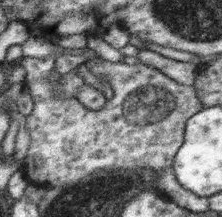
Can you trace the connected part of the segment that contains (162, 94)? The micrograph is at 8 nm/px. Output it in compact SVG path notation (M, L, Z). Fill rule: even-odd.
M52 55L47 59L37 59L36 57L24 56L20 63L27 69L26 76L26 86L29 88L29 93L32 95L32 100L34 101L34 110L26 117L26 129L29 131L31 137L30 146L23 163L23 171L26 173L26 177L31 183L40 183L49 187L57 186L58 188L62 185L73 184L79 178L85 177L88 173L103 168L104 170L124 170L125 168L151 168L152 170L163 170L169 168L172 164L172 159L176 156L176 152L179 150L181 144L184 143L184 125L188 122L189 118L192 118L194 114L203 109L203 104L201 104L200 97L197 97L196 89L192 86L179 85L160 73L156 68L145 65L143 63L128 65L124 62L109 62L103 60L103 62L89 64L86 66L89 72L95 73L97 76L102 76L104 81L107 81L113 94L111 99L105 101L104 107L101 107L99 111L91 111L85 108L84 105L78 103L76 99L63 99L57 94L57 89L55 89L55 83L51 83L51 71L55 67L55 58L57 55Z

